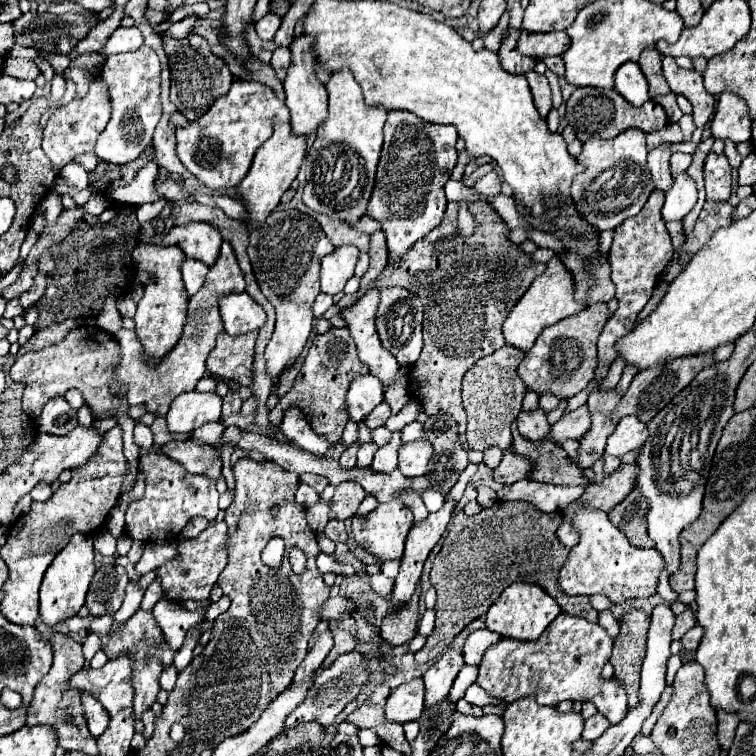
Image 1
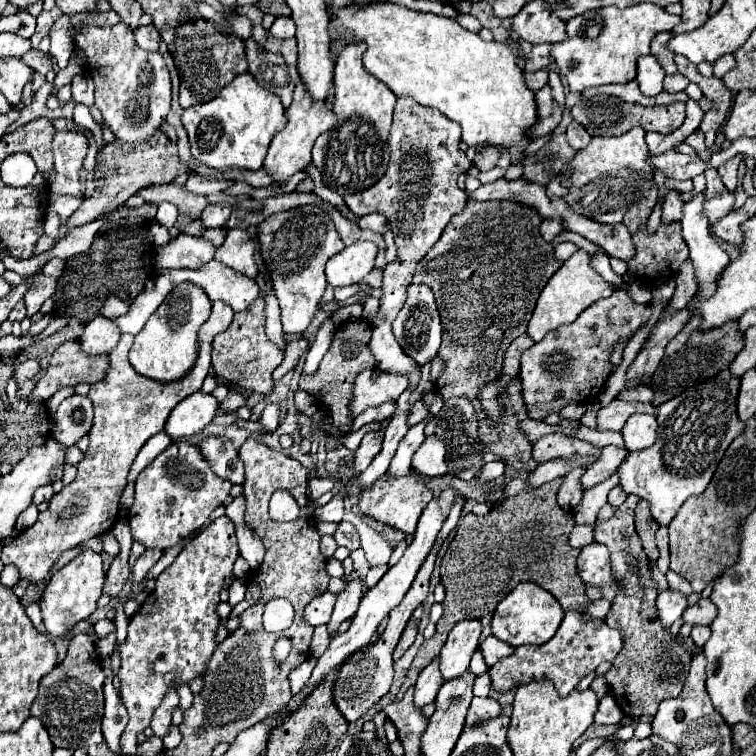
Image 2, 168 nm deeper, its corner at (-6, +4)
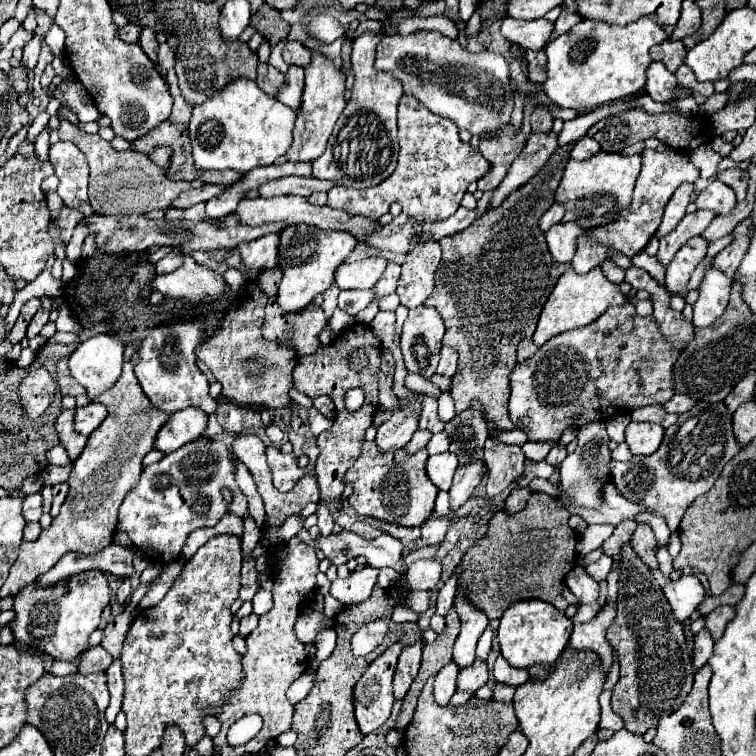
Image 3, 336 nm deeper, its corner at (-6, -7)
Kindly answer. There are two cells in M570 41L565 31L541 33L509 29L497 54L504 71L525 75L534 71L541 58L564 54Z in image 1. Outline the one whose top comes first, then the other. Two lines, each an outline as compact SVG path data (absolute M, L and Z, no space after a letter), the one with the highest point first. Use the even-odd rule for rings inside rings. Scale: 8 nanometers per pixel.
M509 29L497 54L504 71L508 71L510 74L525 75L527 72L534 71L537 60L518 52L516 49L518 38L519 30Z
M520 29L516 49L520 54L539 61L545 56L561 56L570 47L570 41L565 31L541 33Z

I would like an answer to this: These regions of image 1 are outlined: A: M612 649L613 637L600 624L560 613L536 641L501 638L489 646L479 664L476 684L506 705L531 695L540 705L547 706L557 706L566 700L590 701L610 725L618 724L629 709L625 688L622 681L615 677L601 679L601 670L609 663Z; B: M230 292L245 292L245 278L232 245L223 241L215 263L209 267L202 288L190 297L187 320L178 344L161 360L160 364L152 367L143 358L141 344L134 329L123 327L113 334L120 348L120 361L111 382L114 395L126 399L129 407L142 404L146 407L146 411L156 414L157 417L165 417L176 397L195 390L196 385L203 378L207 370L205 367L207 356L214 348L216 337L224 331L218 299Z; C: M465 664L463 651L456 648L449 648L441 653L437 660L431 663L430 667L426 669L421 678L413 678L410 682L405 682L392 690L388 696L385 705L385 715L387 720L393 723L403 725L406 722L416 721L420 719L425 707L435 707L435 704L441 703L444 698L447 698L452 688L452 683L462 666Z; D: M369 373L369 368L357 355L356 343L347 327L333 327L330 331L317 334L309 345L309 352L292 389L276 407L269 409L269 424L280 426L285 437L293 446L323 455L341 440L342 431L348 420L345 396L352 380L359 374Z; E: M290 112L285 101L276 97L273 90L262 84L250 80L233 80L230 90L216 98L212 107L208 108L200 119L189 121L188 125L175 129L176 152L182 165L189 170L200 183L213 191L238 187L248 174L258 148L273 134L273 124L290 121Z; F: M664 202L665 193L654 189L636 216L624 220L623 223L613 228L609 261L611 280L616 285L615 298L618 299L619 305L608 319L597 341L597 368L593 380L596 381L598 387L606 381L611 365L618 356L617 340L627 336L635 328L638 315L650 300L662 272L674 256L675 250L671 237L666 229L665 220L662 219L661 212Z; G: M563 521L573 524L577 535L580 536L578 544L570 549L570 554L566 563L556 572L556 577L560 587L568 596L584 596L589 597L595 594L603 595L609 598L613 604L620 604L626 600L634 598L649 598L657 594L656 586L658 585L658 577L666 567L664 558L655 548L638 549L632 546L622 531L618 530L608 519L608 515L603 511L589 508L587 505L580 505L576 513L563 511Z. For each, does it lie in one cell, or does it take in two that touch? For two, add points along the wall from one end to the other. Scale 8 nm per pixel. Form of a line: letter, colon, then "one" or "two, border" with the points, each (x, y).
A: one
B: one
C: two, border (423, 677), (424, 692), (425, 706)
D: two, border (280, 425), (282, 414), (293, 404), (301, 411), (306, 421), (317, 433), (333, 443)
E: one
F: one
G: one

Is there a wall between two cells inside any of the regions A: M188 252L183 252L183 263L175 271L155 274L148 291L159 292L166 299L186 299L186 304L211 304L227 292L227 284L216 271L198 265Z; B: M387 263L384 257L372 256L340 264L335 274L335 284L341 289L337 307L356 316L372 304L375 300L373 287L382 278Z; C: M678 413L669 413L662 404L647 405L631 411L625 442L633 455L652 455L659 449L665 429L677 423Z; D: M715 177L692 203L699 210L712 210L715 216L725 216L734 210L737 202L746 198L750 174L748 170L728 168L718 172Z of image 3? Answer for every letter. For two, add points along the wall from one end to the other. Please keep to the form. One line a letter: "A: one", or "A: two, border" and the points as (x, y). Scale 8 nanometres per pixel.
A: one
B: two, border (372, 288), (356, 289), (341, 290)
C: two, border (631, 421), (657, 422), (664, 430)
D: two, border (716, 179), (727, 184), (733, 190), (737, 201)

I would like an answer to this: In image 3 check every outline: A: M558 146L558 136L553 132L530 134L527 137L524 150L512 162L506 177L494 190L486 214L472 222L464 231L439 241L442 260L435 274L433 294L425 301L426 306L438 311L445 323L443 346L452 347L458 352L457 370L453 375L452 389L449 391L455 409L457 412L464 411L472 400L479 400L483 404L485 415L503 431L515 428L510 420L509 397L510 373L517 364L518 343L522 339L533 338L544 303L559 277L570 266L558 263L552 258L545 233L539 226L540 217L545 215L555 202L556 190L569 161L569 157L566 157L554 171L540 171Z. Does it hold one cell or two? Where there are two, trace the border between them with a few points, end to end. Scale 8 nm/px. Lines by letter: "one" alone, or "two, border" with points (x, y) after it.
A: two, border (540, 171), (525, 184), (514, 190), (499, 205), (488, 210)

